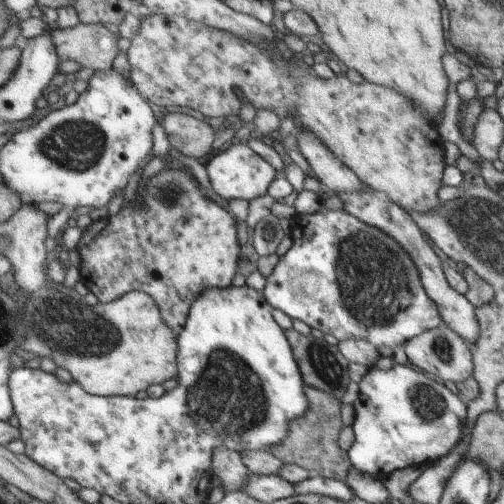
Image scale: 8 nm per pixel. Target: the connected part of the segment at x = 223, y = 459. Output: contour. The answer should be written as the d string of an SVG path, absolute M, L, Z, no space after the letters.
M226 447L213 450L212 468L226 492L238 490L250 473L241 461L241 454Z

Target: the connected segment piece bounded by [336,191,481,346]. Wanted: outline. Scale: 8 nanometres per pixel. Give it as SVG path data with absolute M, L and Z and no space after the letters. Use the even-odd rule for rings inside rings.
M342 191L336 193L336 195L342 200L344 211L355 216L360 222L384 231L409 254L418 269L422 288L424 288L430 300L436 303L444 324L457 332L470 346L475 343L481 334L475 307L470 304L466 295L461 295L450 286L450 283L446 280L440 258L436 255L432 246L428 244L421 228L414 222L409 212L398 203L393 203L390 199L373 191Z

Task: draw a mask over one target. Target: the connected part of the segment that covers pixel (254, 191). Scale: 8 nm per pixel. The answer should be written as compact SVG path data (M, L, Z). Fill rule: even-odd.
M246 142L232 145L228 150L216 154L206 165L212 188L222 198L230 201L241 198L251 201L268 192L270 183L278 176L277 170L265 158L258 156Z

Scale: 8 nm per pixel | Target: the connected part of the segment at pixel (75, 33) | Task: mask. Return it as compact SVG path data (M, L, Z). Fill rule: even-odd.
M80 23L75 27L54 29L49 34L60 60L74 60L81 67L110 71L112 61L119 53L120 36L102 24Z

